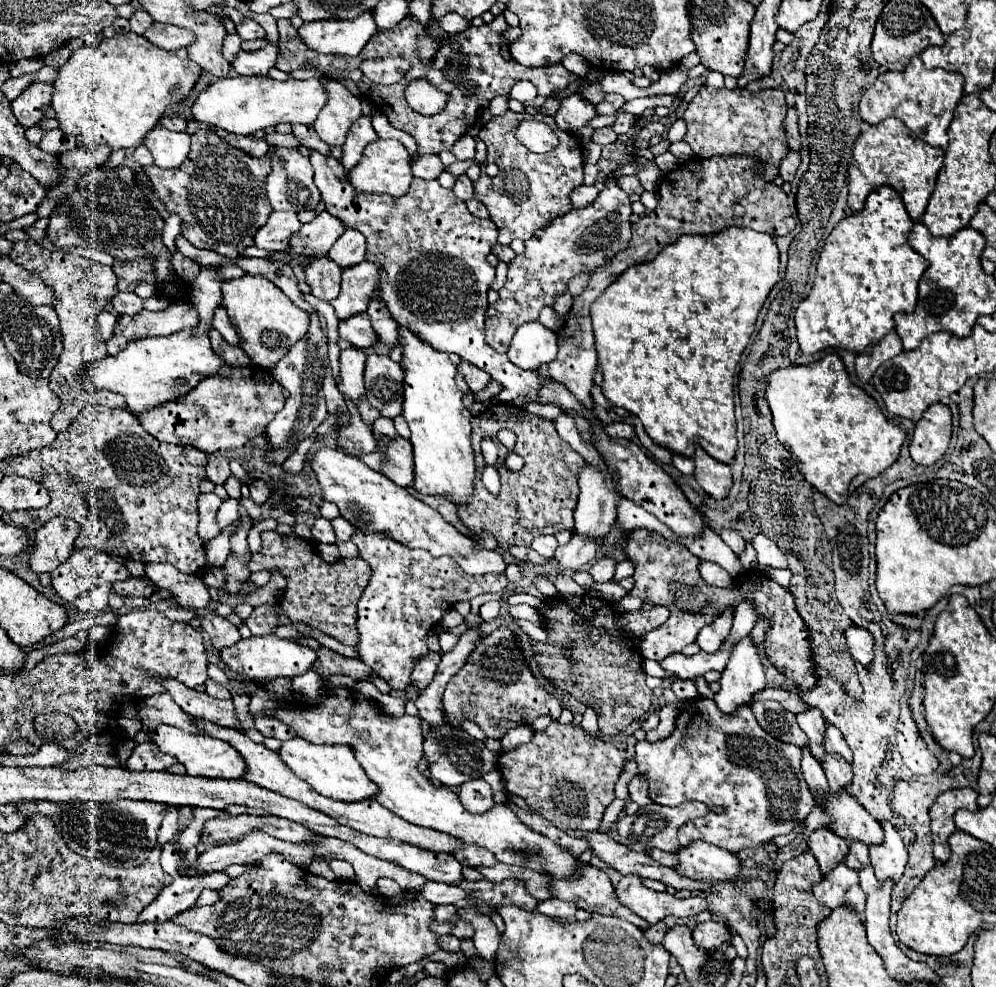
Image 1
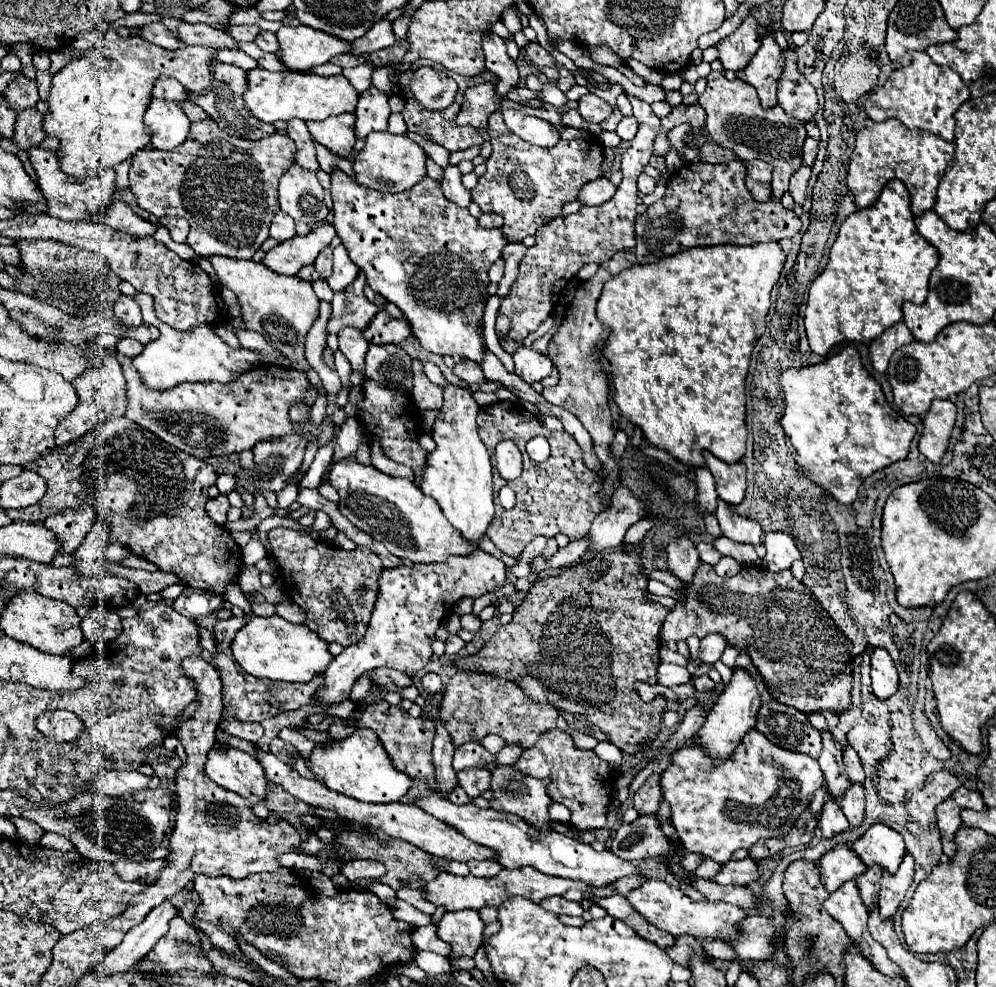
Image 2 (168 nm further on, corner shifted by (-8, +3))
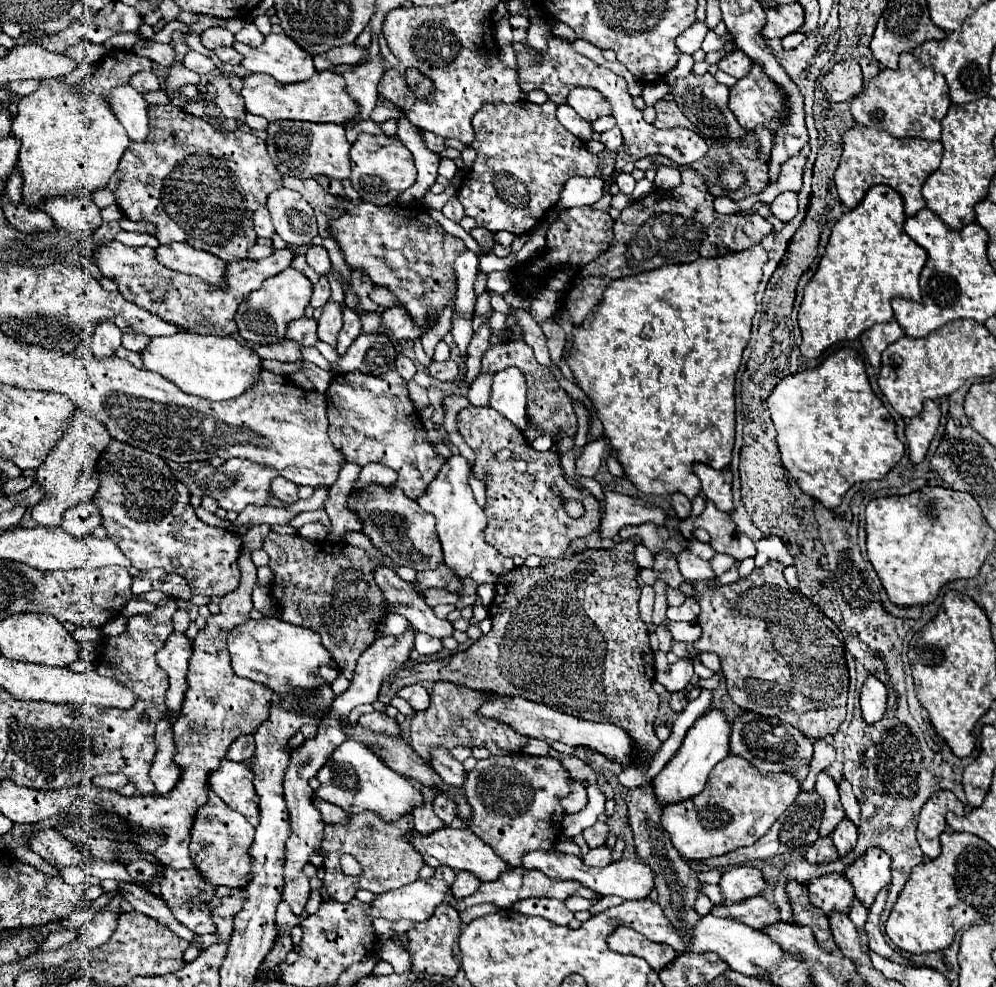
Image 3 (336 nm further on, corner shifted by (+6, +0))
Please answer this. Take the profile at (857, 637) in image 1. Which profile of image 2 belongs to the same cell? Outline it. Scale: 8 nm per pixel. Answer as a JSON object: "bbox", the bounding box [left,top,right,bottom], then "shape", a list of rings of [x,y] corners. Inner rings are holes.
{"bbox":[870,647,898,699],"shape":[[[876,647],[870,655],[872,663],[872,689],[878,699],[888,699],[898,689],[898,673],[886,649]]]}

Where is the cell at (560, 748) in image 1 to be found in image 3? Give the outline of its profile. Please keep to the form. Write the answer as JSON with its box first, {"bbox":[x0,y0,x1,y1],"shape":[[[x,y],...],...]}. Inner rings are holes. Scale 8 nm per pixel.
{"bbox":[562,780,588,814],"shape":[[[576,780],[570,782],[572,784],[572,792],[562,798],[562,806],[566,810],[566,814],[574,814],[574,812],[580,812],[584,810],[584,806],[588,804],[588,796],[586,796],[586,788],[582,784],[578,784]]]}

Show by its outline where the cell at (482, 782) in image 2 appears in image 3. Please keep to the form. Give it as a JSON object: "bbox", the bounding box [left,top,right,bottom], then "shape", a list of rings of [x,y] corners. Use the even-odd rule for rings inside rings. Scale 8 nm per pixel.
{"bbox":[430,748,466,788],"shape":[[[442,748],[430,750],[430,764],[446,784],[462,788],[462,784],[466,780],[466,770],[456,758],[452,758],[452,754],[448,750],[442,750]]]}

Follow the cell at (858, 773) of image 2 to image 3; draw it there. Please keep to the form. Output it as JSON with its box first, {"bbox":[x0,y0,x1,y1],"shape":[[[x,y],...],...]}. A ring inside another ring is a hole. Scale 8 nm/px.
{"bbox":[838,780,860,826],"shape":[[[842,780],[838,790],[840,790],[840,800],[842,800],[842,806],[844,806],[846,818],[850,822],[854,822],[854,826],[858,826],[860,824],[860,806],[858,806],[858,800],[852,792],[852,786],[848,784],[848,780]]]}

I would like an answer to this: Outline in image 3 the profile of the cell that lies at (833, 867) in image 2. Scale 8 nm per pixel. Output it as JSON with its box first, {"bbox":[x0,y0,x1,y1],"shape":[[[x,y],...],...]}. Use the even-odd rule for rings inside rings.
{"bbox":[808,874,854,916],"shape":[[[828,874],[814,878],[808,884],[808,894],[810,894],[810,904],[826,912],[826,916],[834,912],[848,914],[854,900],[854,888],[842,874]]]}

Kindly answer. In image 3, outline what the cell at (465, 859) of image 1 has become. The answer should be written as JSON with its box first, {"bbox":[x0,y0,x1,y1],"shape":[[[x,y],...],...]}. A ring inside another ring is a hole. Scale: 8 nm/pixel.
{"bbox":[452,872,480,898],"shape":[[[456,872],[456,882],[452,884],[452,894],[454,898],[466,898],[478,890],[480,882],[468,872]]]}

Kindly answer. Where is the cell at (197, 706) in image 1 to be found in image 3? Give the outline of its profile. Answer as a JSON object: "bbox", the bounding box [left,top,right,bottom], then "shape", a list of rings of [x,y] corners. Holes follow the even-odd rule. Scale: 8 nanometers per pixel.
{"bbox":[226,734,254,762],"shape":[[[246,734],[246,736],[240,736],[240,738],[230,746],[226,758],[232,760],[232,762],[244,762],[244,760],[252,758],[252,754],[254,754],[254,738],[252,738],[250,734]]]}

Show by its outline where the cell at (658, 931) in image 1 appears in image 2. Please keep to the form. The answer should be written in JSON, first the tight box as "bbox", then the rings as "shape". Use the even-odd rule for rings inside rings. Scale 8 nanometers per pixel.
{"bbox":[666,935,704,967],"shape":[[[680,935],[672,947],[666,947],[666,953],[674,959],[674,963],[688,967],[688,957],[692,953],[704,953],[704,949],[692,935]]]}

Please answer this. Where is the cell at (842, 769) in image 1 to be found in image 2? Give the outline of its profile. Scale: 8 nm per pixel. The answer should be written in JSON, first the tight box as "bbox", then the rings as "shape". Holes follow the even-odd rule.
{"bbox":[840,783,864,827],"shape":[[[852,783],[844,793],[844,799],[840,799],[840,807],[852,827],[860,825],[864,817],[864,787],[860,783]]]}

